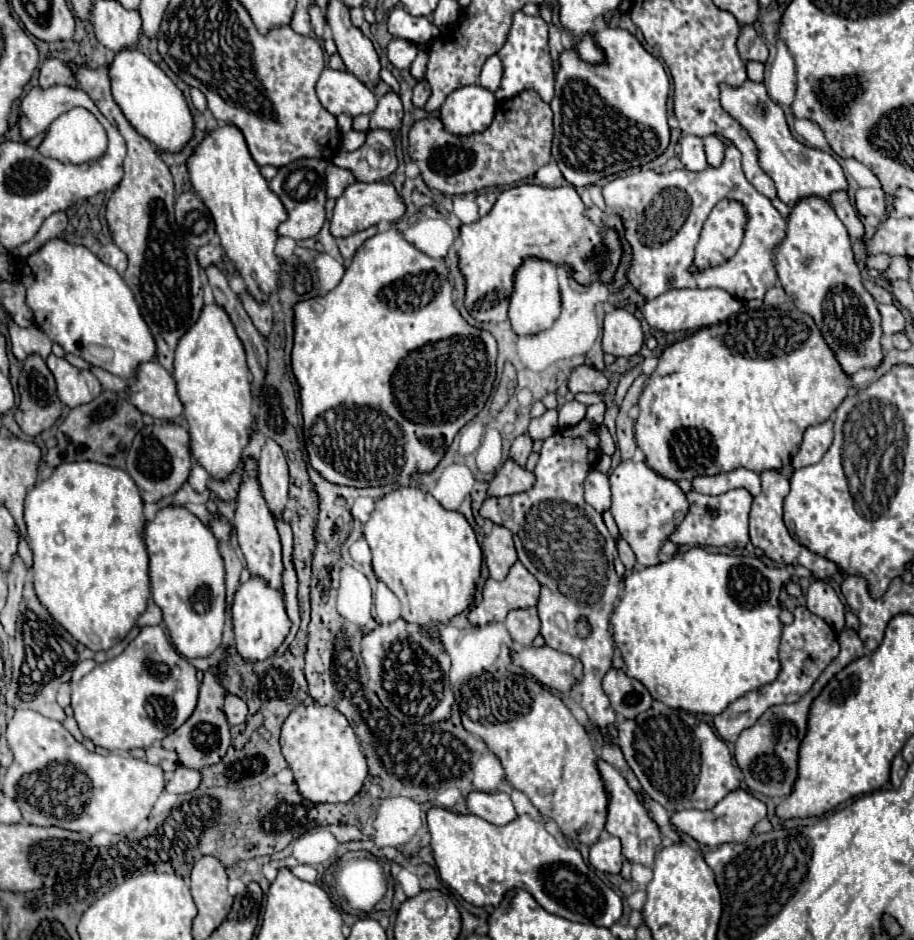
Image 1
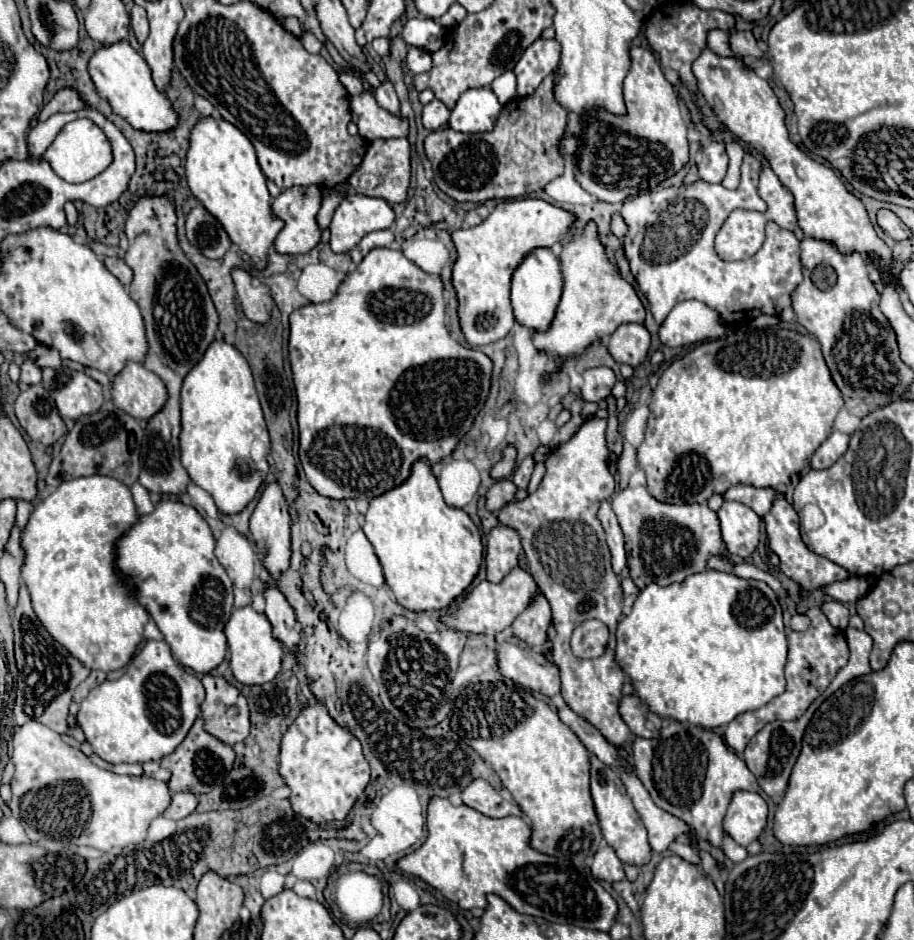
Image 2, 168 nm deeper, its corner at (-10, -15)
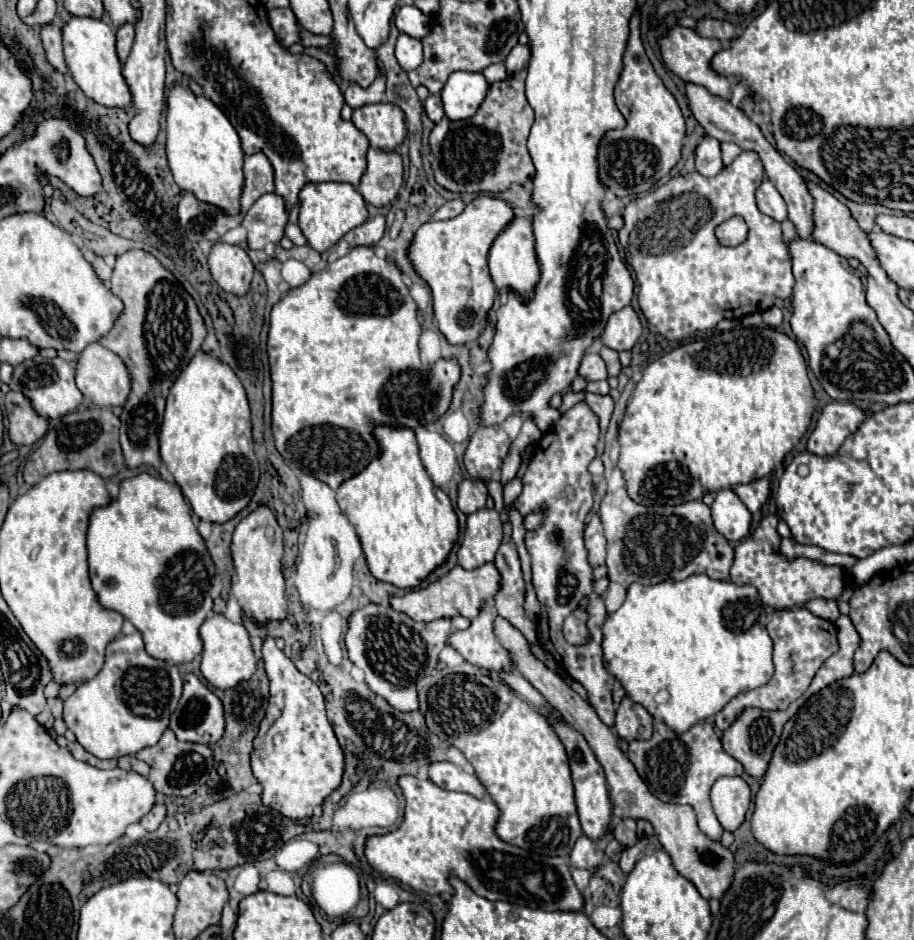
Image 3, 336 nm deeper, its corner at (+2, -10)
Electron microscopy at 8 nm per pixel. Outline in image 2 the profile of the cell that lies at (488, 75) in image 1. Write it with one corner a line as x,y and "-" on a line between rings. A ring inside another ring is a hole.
506,71
504,75
496,77
490,87
496,93
498,101
504,105
516,97
516,75
512,71

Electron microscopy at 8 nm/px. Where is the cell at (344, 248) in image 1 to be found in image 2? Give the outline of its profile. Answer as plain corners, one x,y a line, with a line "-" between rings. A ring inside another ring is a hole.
382,229
382,231
374,231
374,233
368,233
352,251
350,251
350,257
354,263
360,263
362,257
370,251
370,249
376,249
376,247
390,247
394,241
394,233
390,229

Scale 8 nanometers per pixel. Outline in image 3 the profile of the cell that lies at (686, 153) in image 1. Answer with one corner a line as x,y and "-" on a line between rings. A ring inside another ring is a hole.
704,136
704,140
696,146
696,172
702,176
716,176
722,170
720,160
720,142
712,136

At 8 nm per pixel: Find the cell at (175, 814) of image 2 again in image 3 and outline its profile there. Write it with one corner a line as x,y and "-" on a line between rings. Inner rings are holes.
154,804
154,808
140,822
142,822
144,828
156,830
164,818
166,818
166,806
164,804

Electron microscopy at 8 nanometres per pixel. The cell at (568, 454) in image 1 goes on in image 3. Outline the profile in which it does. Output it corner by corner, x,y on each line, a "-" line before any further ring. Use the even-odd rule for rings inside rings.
578,402
574,408
562,414
562,418
556,422
556,426
540,438
540,442
534,448
534,456
526,468
526,474
522,478
524,482
524,492
522,504
520,504
520,514
528,516
532,512
542,512
544,520
536,530
526,532
526,548
532,558
532,586
538,594
542,612
538,618
538,626
542,630
544,644
548,646
550,654
556,658
558,666
564,668
576,682
580,682
586,692
588,692
588,702
594,706
598,718
606,726
614,726
614,704
612,704
612,686
616,678
604,668
602,662
602,624
608,616
606,606
602,598
594,592
594,576
592,576
592,566
588,562
588,552
584,546
584,520
592,508
592,494
594,494
594,484
592,484
592,474
588,472
588,464
596,456
596,442
600,438
600,428
598,428
598,416
586,406
586,402
-
580,600
588,600
588,616
590,616
590,642
584,646
572,646
564,640
562,636
562,622
564,618
574,612
580,606

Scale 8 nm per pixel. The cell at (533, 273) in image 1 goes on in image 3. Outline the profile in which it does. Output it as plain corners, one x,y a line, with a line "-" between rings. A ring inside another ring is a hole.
514,218
512,226
500,234
492,248
490,248
490,274
496,284
496,288
504,288
506,292
516,294
524,304
532,302
536,284
540,282
540,264
536,256
536,246
534,246
534,234
532,234
532,222
528,218

